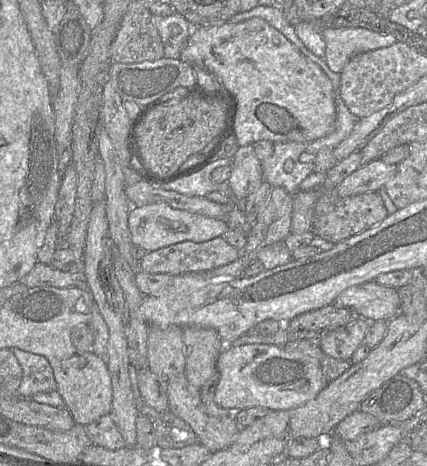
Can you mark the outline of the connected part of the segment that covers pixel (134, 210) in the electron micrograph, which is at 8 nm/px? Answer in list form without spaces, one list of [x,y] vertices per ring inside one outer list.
[[[163,202],[132,206],[128,214],[128,229],[132,244],[140,246],[147,252],[184,241],[209,241],[222,236],[228,228],[225,219],[216,219],[175,209]]]

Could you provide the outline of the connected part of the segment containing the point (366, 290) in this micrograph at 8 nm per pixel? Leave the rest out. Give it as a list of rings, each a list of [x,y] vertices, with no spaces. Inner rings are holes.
[[[371,281],[345,289],[333,304],[353,309],[370,322],[389,321],[400,313],[401,296],[396,288]]]

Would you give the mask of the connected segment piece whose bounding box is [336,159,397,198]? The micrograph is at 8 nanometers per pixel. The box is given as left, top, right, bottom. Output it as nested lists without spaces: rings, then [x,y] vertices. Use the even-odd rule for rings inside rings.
[[[380,159],[370,161],[348,175],[336,187],[336,192],[341,198],[367,192],[377,192],[395,176],[396,171],[396,164],[386,164]]]

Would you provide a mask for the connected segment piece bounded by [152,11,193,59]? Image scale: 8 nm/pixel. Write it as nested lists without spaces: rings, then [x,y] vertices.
[[[173,12],[168,16],[152,15],[164,46],[164,56],[179,59],[193,26],[182,15]]]

